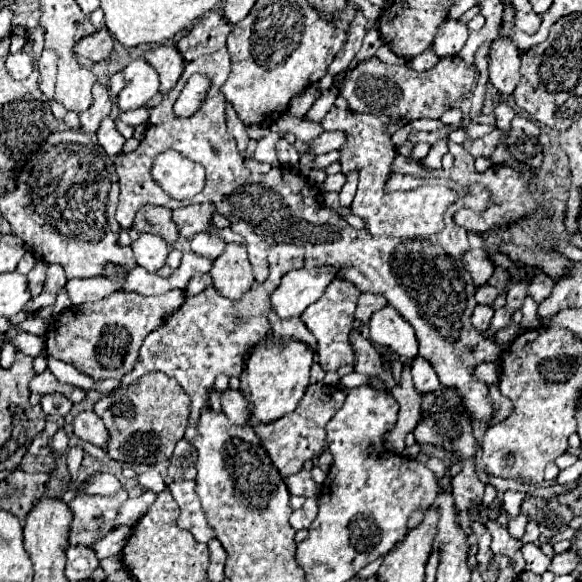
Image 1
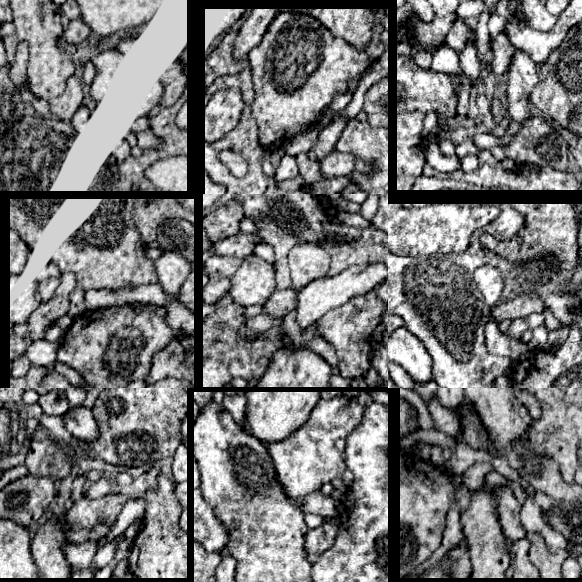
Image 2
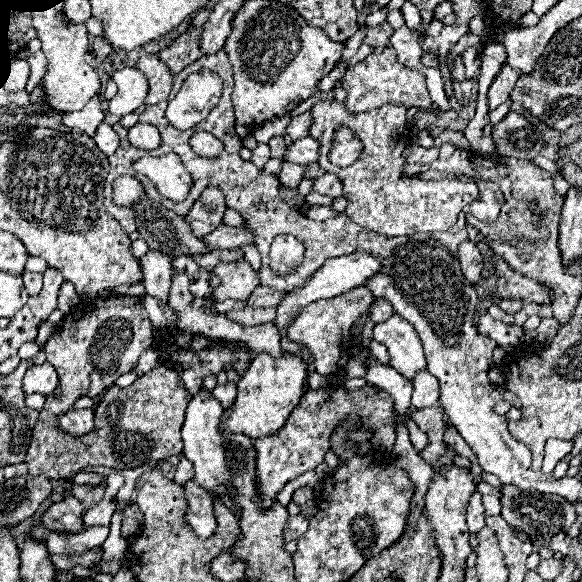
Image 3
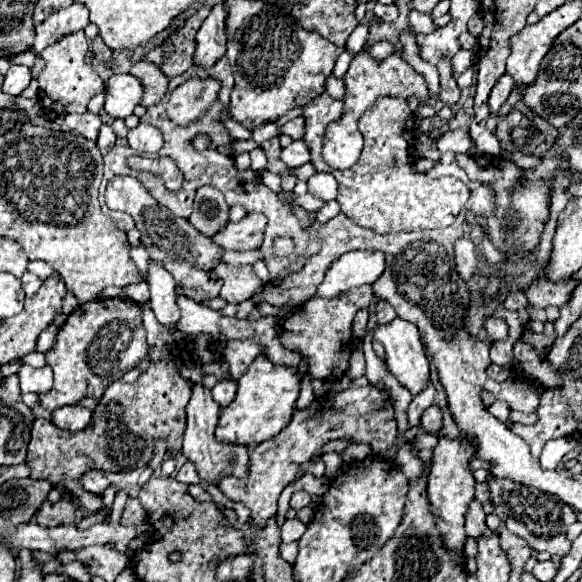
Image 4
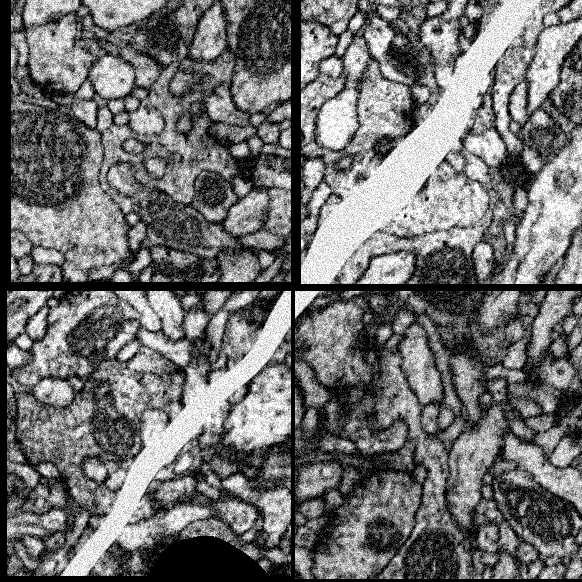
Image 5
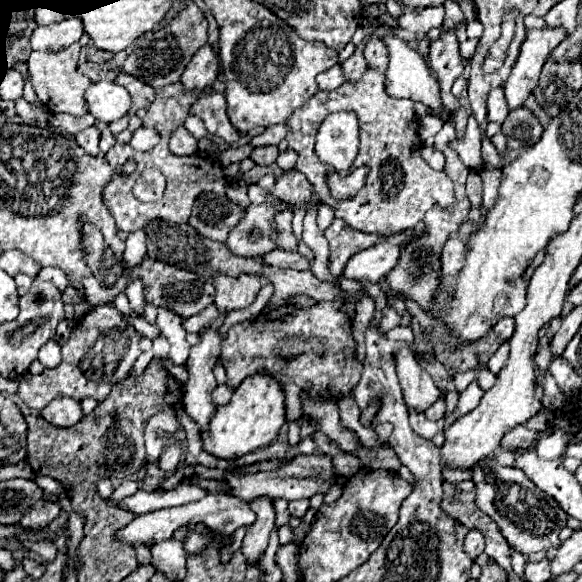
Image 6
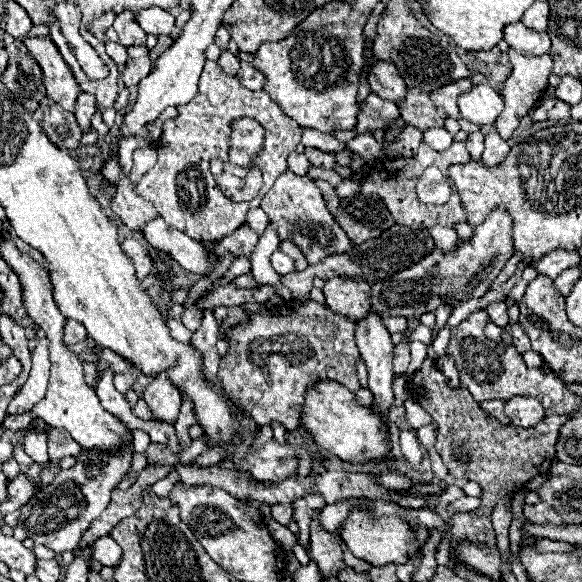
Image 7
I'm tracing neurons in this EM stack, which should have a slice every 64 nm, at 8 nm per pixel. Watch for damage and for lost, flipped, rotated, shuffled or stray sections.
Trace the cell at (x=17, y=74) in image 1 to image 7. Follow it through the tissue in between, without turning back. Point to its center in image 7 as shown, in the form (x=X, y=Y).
(x=570, y=90)

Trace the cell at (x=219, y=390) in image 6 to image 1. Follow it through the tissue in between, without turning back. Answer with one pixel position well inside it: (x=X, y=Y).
(x=238, y=412)

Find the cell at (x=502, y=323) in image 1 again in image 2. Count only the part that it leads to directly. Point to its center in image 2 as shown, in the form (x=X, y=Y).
(x=518, y=326)

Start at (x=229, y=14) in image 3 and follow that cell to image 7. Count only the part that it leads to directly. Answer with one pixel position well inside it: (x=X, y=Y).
(x=383, y=79)

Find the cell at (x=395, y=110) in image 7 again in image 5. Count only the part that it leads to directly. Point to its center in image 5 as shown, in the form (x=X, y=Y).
(x=220, y=104)

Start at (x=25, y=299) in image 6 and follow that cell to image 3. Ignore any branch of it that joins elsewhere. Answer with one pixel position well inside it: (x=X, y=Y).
(x=4, y=343)

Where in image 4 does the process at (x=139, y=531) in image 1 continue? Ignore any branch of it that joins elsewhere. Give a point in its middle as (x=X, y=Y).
(x=201, y=534)

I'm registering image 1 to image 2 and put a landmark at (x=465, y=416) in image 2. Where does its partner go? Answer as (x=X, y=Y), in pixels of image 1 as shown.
(x=439, y=412)

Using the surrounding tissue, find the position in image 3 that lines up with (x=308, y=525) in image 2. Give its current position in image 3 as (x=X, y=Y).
(x=290, y=510)

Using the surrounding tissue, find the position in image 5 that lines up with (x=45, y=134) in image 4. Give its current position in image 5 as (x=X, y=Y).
(x=41, y=113)

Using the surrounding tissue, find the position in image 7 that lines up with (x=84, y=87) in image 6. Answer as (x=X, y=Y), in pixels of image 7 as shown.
(x=497, y=87)

